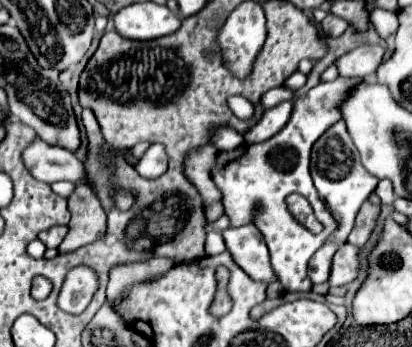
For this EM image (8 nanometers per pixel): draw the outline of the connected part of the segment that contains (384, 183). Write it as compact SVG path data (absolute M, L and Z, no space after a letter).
M382 179L382 181L378 183L378 187L374 189L374 193L382 199L382 205L392 205L394 199L396 199L396 195L394 195L394 191L392 191L392 183L390 183L388 179Z

